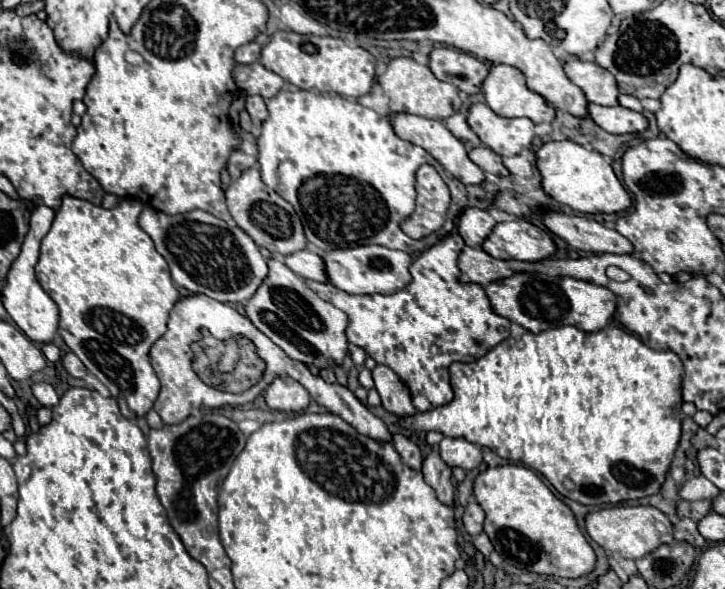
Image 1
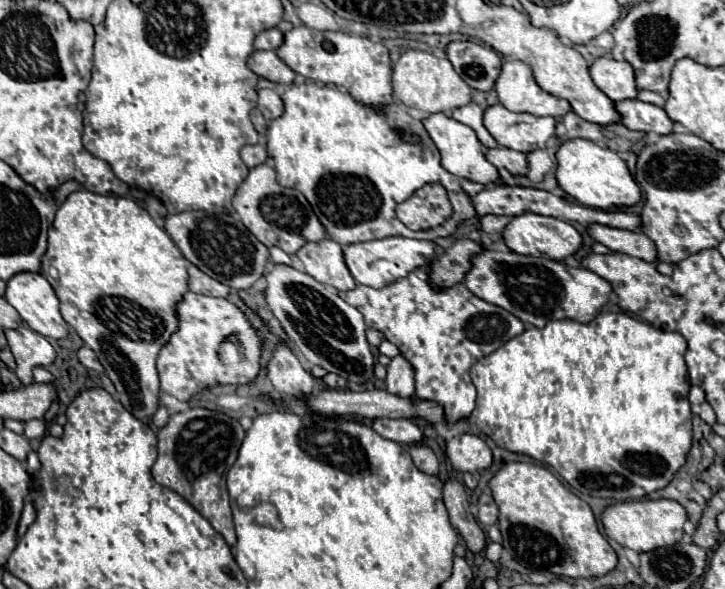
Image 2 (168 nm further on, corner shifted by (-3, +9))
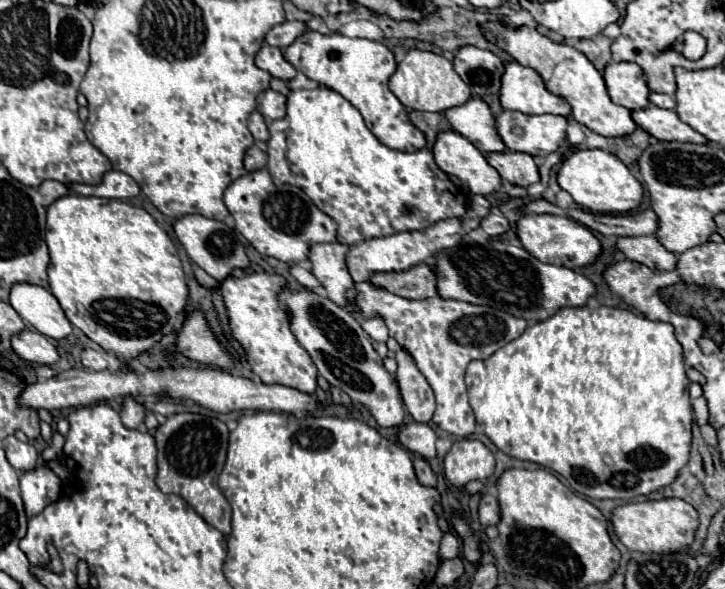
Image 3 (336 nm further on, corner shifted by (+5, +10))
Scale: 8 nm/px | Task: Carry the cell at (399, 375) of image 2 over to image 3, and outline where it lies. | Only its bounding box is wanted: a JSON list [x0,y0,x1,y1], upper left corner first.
[396,350,436,422]

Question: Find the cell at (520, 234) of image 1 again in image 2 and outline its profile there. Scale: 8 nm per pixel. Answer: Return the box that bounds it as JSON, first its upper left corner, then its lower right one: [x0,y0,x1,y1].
[502,213,582,261]

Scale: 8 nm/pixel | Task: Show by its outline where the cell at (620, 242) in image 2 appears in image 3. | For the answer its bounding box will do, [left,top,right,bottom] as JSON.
[618,234,676,270]

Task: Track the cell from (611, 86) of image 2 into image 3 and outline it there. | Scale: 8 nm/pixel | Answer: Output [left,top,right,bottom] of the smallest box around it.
[604,62,650,110]

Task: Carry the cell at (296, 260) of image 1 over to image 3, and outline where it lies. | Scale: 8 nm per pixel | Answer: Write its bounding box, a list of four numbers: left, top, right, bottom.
[310,244,354,306]

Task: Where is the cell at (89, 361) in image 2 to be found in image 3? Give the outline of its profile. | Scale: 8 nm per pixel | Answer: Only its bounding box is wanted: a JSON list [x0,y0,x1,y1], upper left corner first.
[82,348,108,370]

